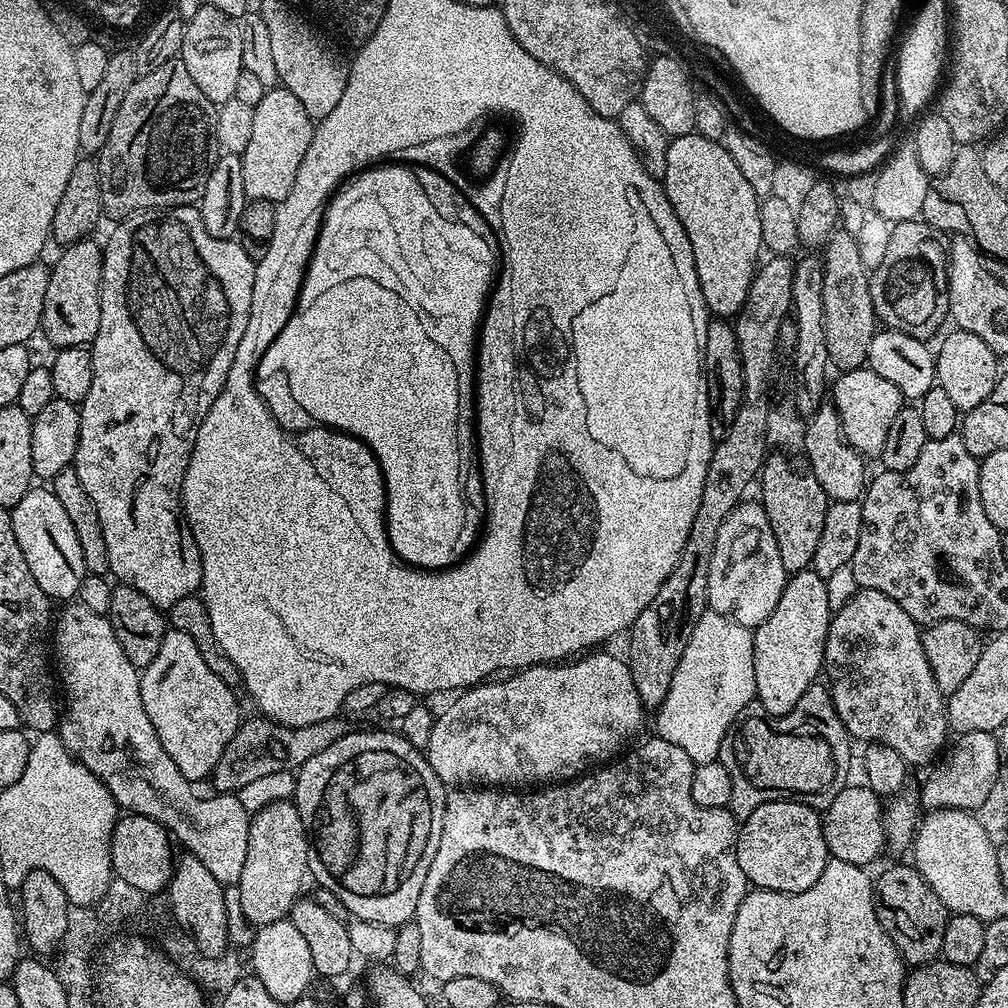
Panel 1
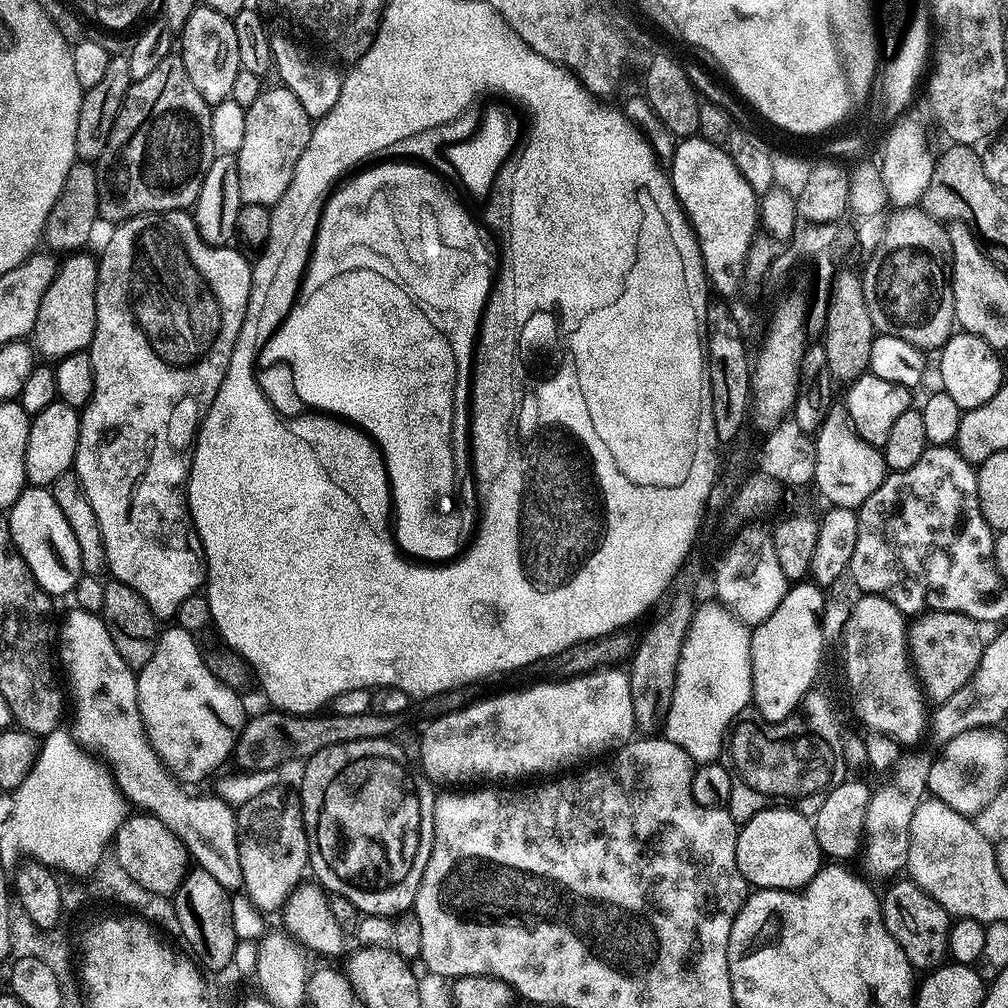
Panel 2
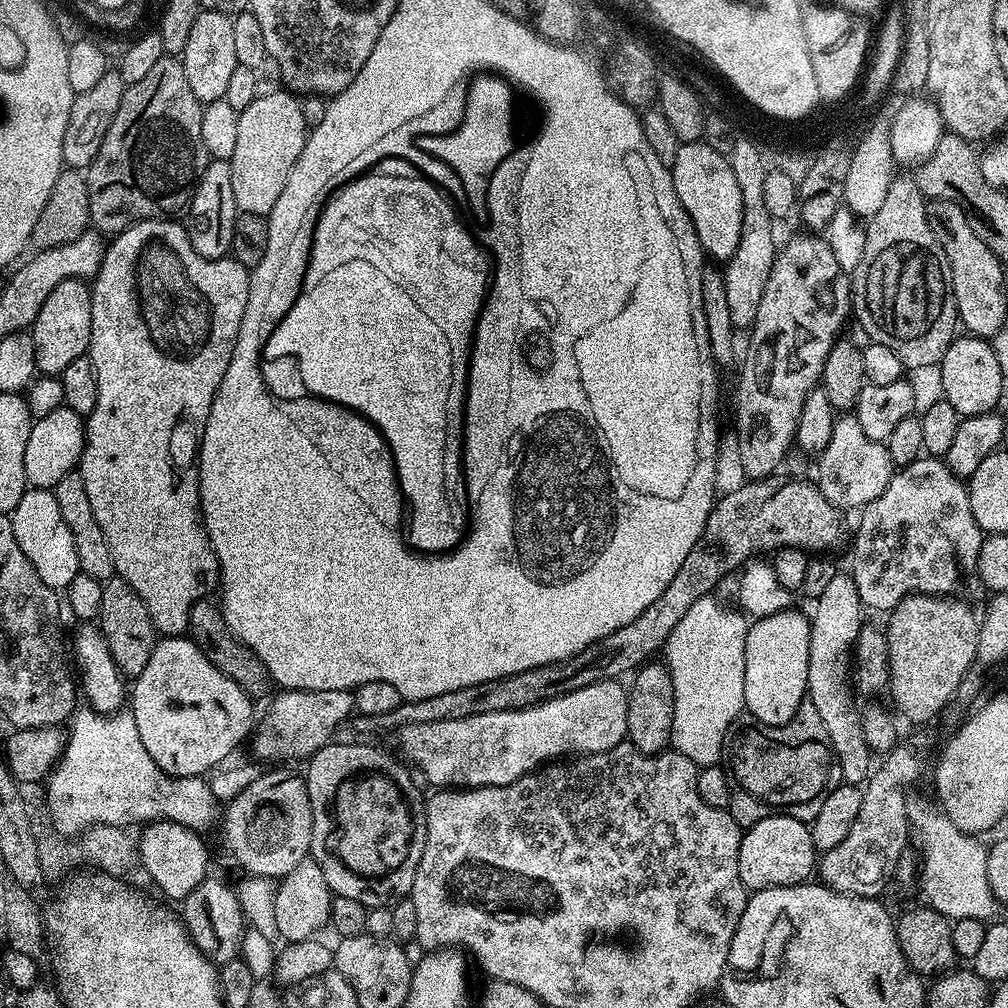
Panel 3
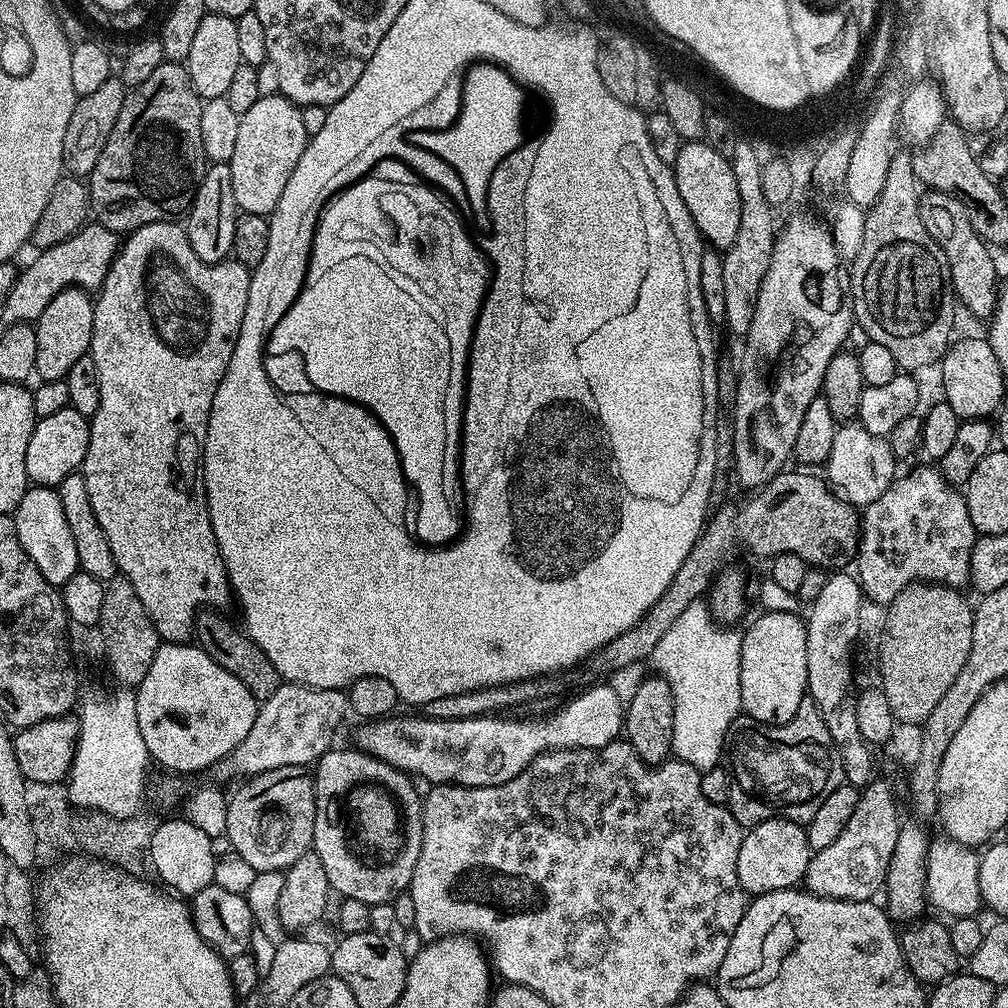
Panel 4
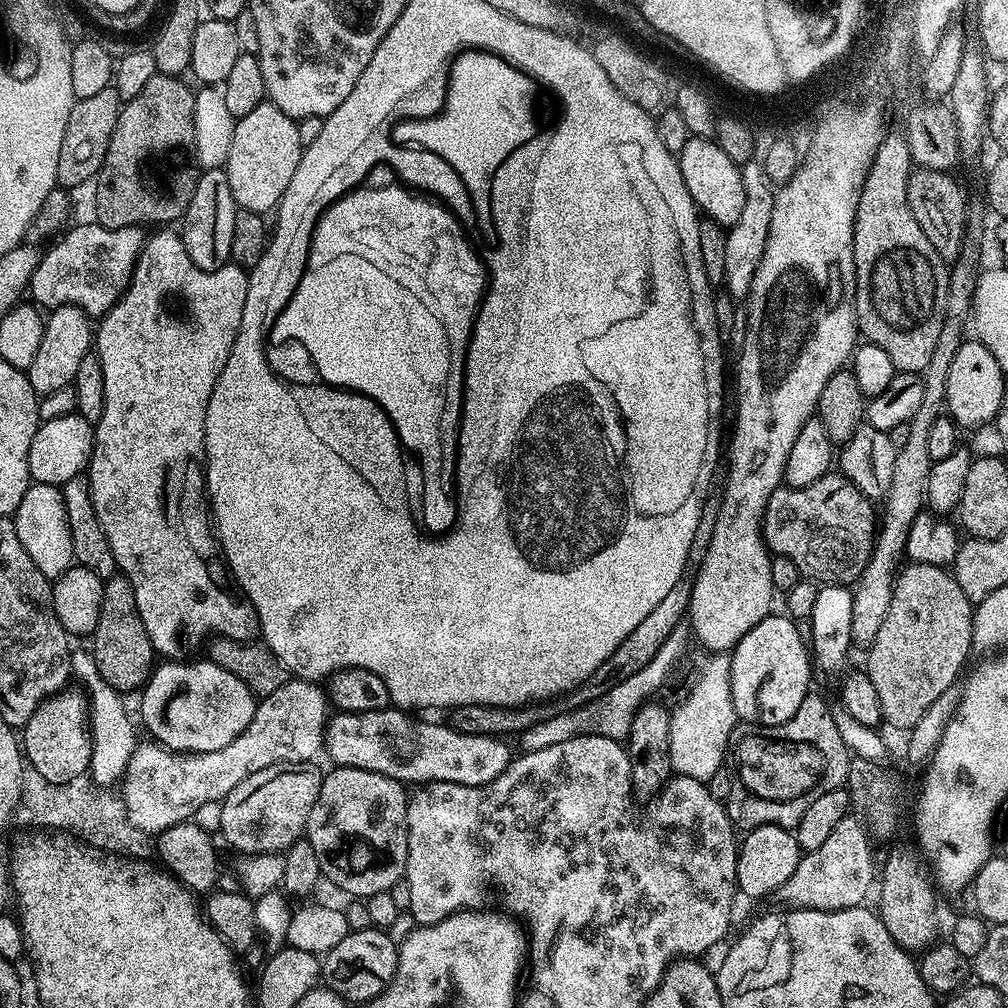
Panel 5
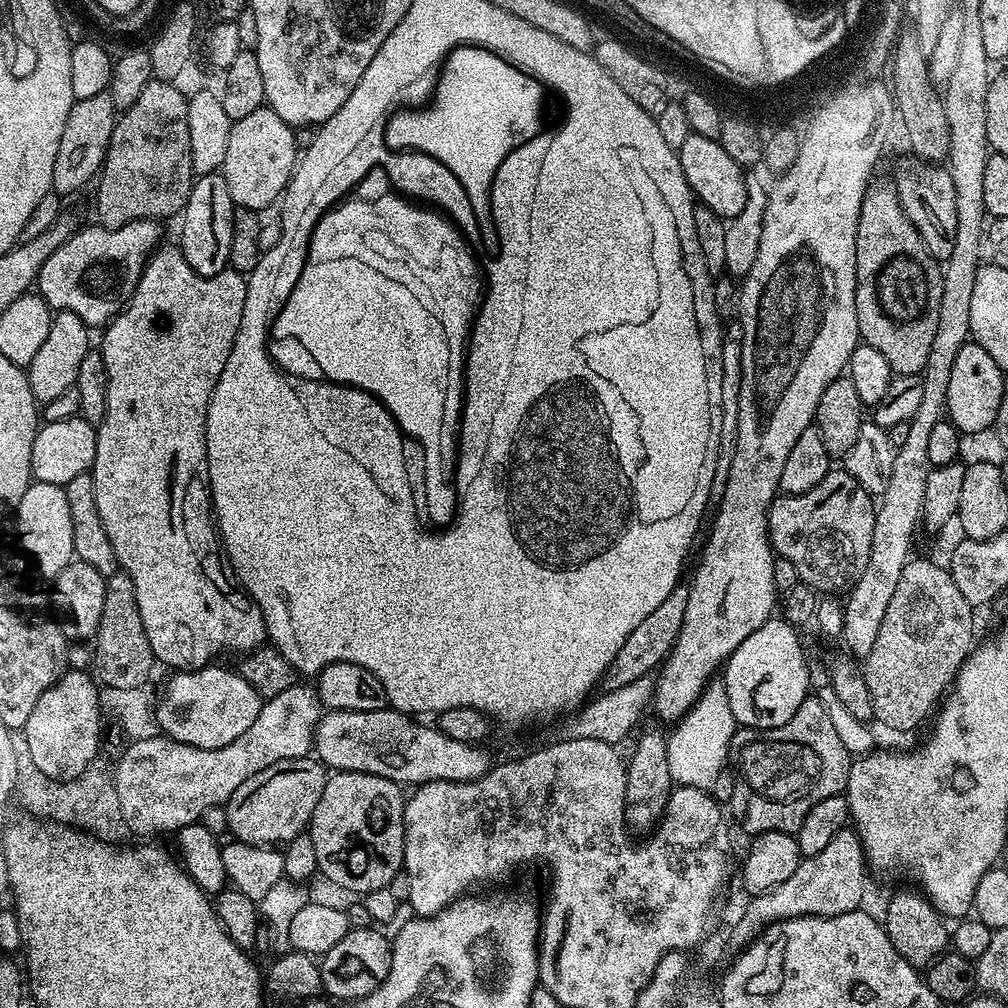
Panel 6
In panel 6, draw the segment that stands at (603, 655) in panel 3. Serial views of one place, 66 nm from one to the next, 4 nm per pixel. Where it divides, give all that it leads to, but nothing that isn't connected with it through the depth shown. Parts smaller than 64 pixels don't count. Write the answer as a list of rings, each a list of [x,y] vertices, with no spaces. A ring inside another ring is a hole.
[[[829,470],[826,478],[814,490],[806,490],[806,494],[777,495],[768,507],[768,539],[772,541],[773,553],[794,562],[801,581],[820,594],[838,594],[834,592],[851,589],[862,578],[862,570],[870,562],[870,546],[874,546],[877,501],[847,470],[839,471]]]

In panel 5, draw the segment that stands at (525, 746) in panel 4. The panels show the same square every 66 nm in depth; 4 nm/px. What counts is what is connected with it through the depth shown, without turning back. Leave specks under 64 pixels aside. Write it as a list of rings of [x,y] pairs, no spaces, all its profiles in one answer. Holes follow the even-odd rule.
[[[389,706],[382,710],[374,710],[373,712],[340,712],[339,714],[333,715],[328,722],[328,731],[324,733],[324,748],[326,749],[326,756],[333,761],[333,765],[341,768],[361,768],[362,770],[370,770],[371,772],[377,772],[383,776],[389,776],[395,780],[403,782],[405,785],[423,786],[425,784],[431,784],[432,781],[437,780],[438,782],[454,782],[455,784],[465,784],[466,786],[478,786],[479,784],[485,784],[490,782],[494,778],[498,778],[498,774],[502,774],[502,770],[506,770],[506,766],[514,758],[514,752],[511,752],[507,748],[505,741],[498,736],[486,736],[483,734],[477,734],[475,732],[462,732],[459,727],[452,726],[447,728],[444,724],[431,724],[428,720],[411,720],[407,711],[401,710],[395,706]]]

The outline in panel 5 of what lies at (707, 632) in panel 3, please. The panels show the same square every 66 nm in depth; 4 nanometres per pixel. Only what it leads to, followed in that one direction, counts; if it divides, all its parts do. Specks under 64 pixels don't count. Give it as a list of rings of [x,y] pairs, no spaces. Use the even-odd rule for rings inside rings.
[[[684,626],[675,628],[670,634],[670,638],[666,638],[666,642],[662,642],[662,650],[658,650],[658,654],[654,654],[654,658],[650,658],[650,662],[646,662],[646,666],[642,666],[642,670],[620,679],[599,700],[586,704],[582,708],[562,710],[557,716],[546,718],[519,733],[519,751],[526,753],[534,750],[546,750],[546,746],[554,746],[554,742],[566,742],[570,738],[587,733],[589,729],[591,735],[594,736],[605,736],[621,742],[627,741],[634,714],[644,703],[653,699],[652,691],[656,688],[656,680],[670,675],[672,667],[683,658],[684,651],[688,648],[688,634],[690,635],[689,629],[686,630],[686,628]],[[712,654],[700,668],[692,689],[677,708],[671,709],[670,762],[678,776],[708,781],[714,770],[725,767],[730,749],[728,739],[738,723],[732,701],[732,661],[727,655]]]

